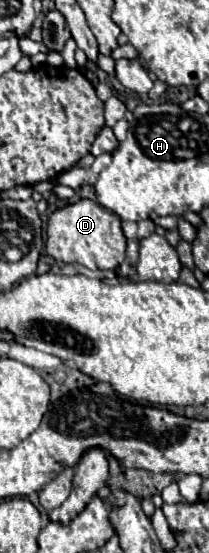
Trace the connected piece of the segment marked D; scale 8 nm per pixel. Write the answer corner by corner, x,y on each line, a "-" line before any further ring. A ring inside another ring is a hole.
88,198
78,200
74,204
68,204
64,208
58,208
56,212
52,212
52,216
48,218
48,226
46,226
46,252
64,264
82,264
90,270
116,270
124,258
126,258
126,238
124,232
120,228
120,218
112,212
108,212
106,208
102,208
98,202
92,202

